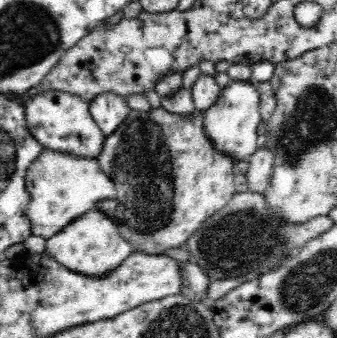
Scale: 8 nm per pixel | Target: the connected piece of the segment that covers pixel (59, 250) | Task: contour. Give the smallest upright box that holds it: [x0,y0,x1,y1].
[44,207,133,279]

